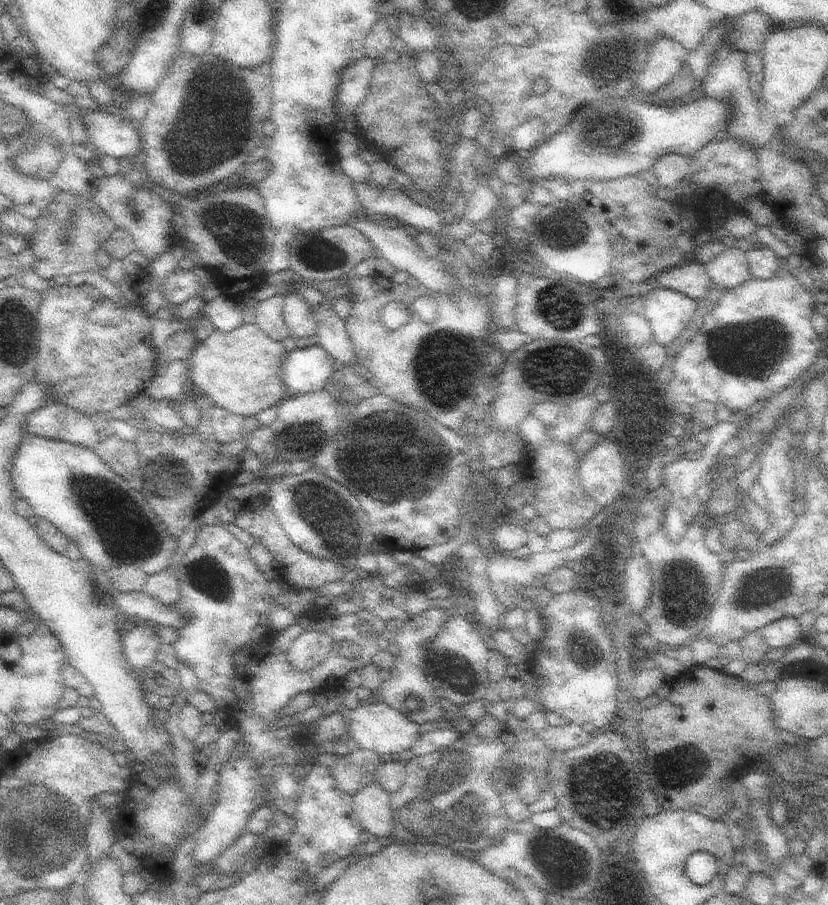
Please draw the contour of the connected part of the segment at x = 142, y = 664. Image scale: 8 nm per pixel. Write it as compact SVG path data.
M147 622L147 624L139 624L133 630L123 634L125 660L127 660L129 668L139 676L157 660L159 646L163 646L161 638L157 636L159 628L161 626Z

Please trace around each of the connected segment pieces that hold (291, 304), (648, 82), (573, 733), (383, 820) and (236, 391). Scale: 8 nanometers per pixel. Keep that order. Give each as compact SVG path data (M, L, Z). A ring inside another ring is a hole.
M289 292L283 302L283 322L289 328L293 340L309 340L317 332L317 320L309 304L299 296Z
M657 38L649 46L645 68L639 72L639 86L647 94L655 94L669 84L687 64L689 52L671 38Z
M565 724L565 726L545 726L541 732L541 742L553 750L553 752L567 752L573 750L573 746L587 744L591 734L583 732L577 724Z
M367 784L353 796L353 814L369 838L393 836L395 824L391 794L385 792L379 784Z
M241 324L231 332L213 330L197 344L189 358L189 386L209 396L217 408L233 416L257 416L261 410L277 408L277 404L289 396L281 382L281 364L287 354L281 342L269 340L255 324Z

